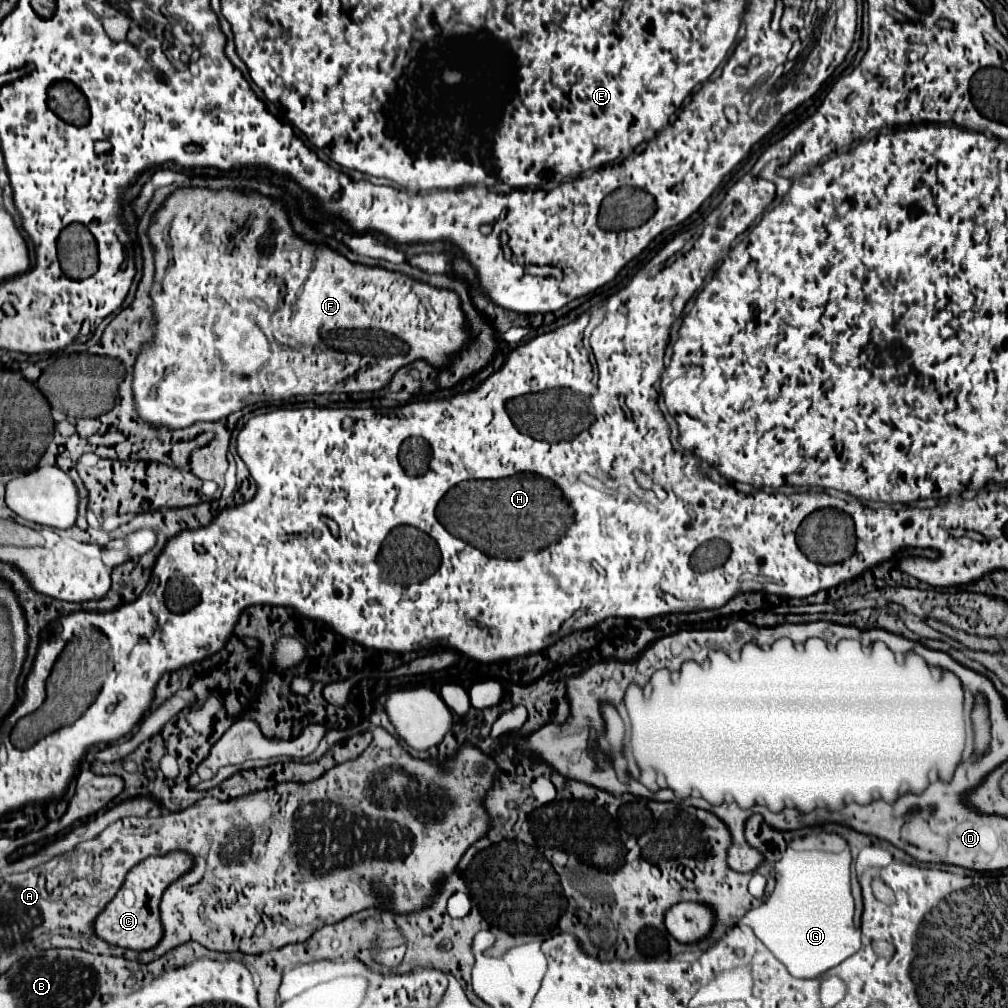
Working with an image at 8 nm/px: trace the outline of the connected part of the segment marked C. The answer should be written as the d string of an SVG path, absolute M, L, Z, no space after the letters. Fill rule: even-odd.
M172 852L166 856L150 856L136 864L124 878L122 888L114 900L96 918L94 930L108 944L130 948L130 950L152 950L164 936L164 926L160 920L160 900L164 890L192 868L192 856L184 852Z

